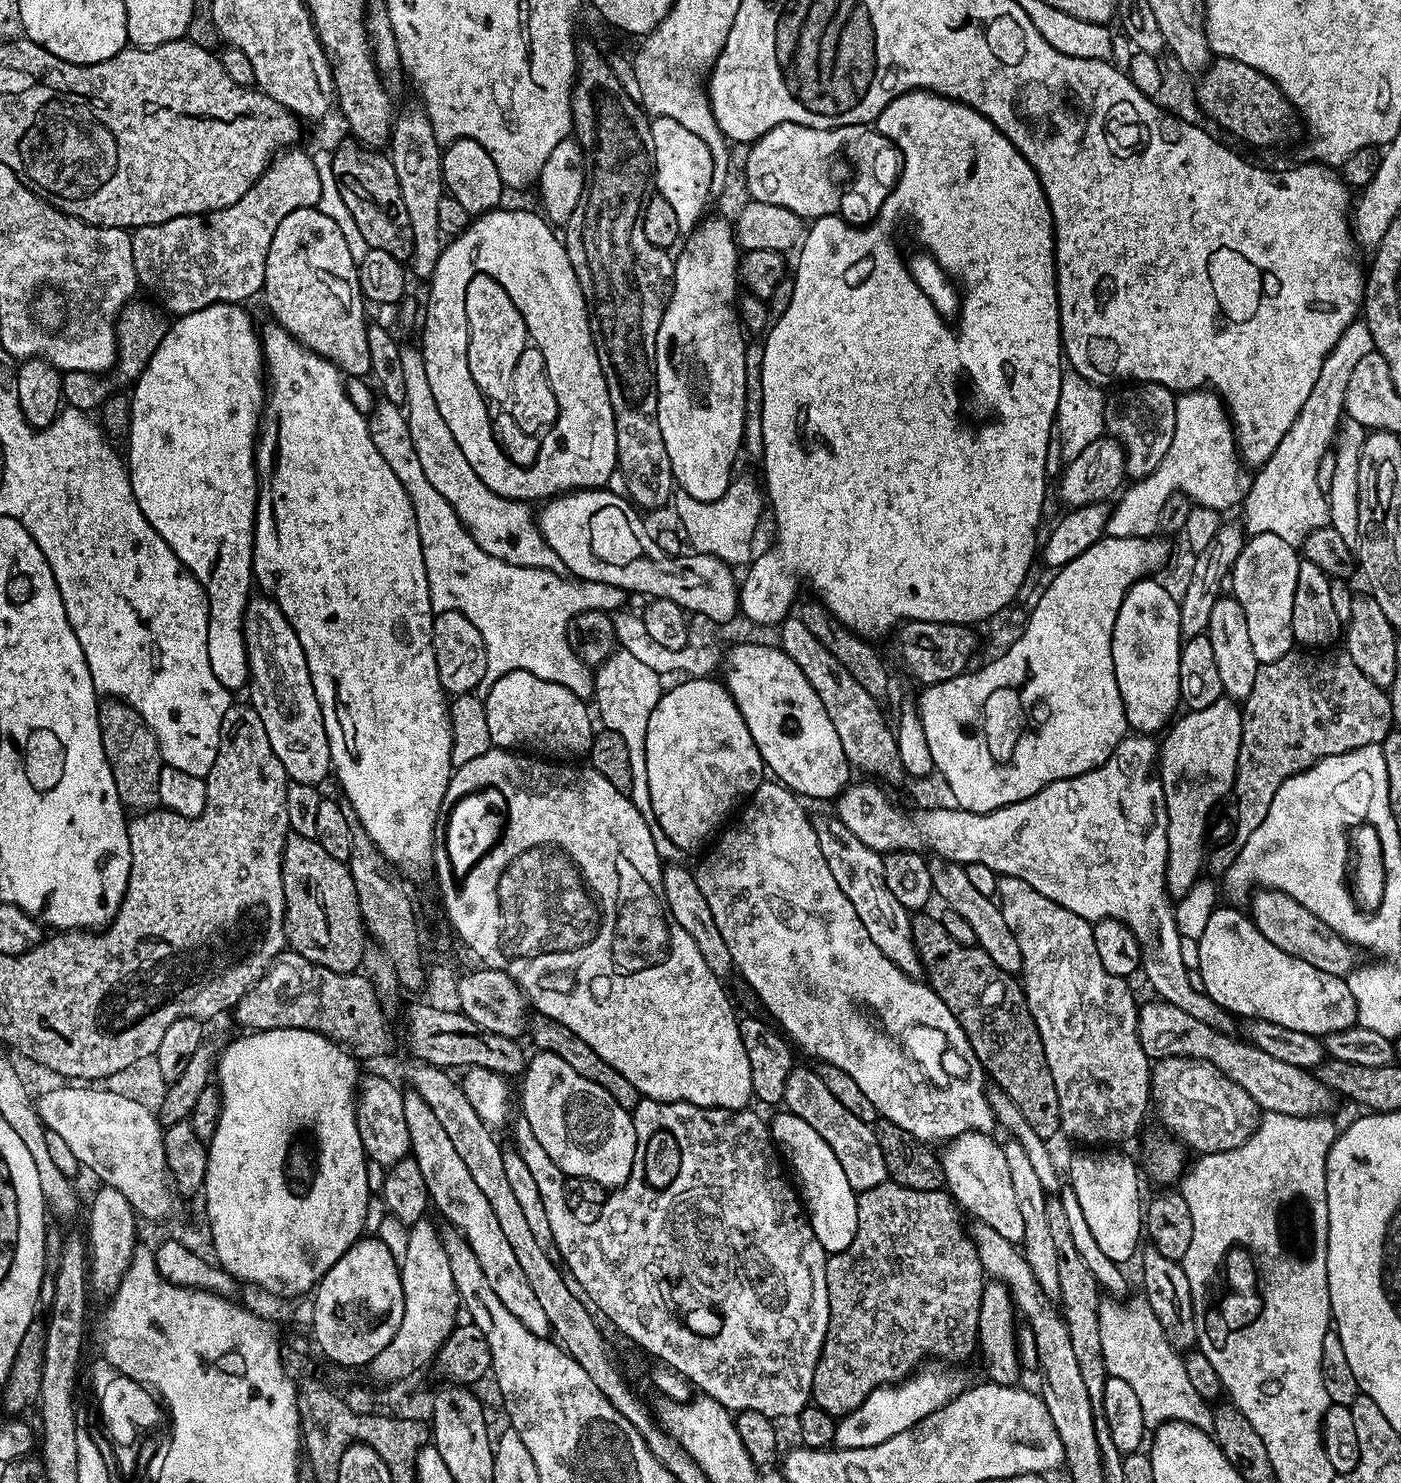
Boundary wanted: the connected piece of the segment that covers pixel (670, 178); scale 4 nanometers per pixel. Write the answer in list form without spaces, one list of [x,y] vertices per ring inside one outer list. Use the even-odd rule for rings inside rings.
[[[651,117],[654,134],[654,188],[674,209],[678,218],[678,230],[681,234],[694,231],[705,215],[704,207],[712,196],[714,178],[714,158],[706,150],[706,142],[697,138],[690,130],[678,126],[674,118]]]

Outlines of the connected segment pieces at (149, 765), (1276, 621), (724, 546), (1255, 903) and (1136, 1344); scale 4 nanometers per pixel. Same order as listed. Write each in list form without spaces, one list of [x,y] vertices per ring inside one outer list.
[[[104,698],[99,701],[99,705],[102,750],[106,754],[110,774],[114,774],[114,786],[118,786],[120,803],[128,810],[155,809],[160,804],[158,778],[162,767],[160,744],[156,735],[152,733],[150,726],[146,726],[142,714],[138,714],[138,710],[134,710],[123,700]]]
[[[1258,533],[1245,543],[1231,570],[1231,595],[1242,606],[1242,614],[1246,614],[1254,658],[1261,665],[1274,662],[1282,658],[1282,654],[1293,651],[1294,586],[1298,586],[1300,561],[1293,544],[1278,538],[1277,534]]]
[[[737,475],[728,485],[726,494],[722,494],[722,498],[714,502],[702,502],[698,498],[690,498],[690,494],[677,491],[674,496],[676,516],[680,519],[679,527],[687,543],[697,552],[704,552],[708,556],[717,556],[719,560],[725,560],[729,566],[747,565],[754,556],[752,539],[756,536],[760,515],[763,512],[765,515],[766,512],[766,500],[758,480],[757,484],[752,476]]]
[[[1260,888],[1251,897],[1252,912],[1250,918],[1256,929],[1266,938],[1266,942],[1274,942],[1278,950],[1286,950],[1294,958],[1302,958],[1302,962],[1310,962],[1310,966],[1318,966],[1318,970],[1326,970],[1326,974],[1347,977],[1357,965],[1357,949],[1347,941],[1343,934],[1335,932],[1322,922],[1321,918],[1306,910],[1302,902],[1294,902],[1288,892],[1279,892],[1273,888]]]
[[[1140,1294],[1125,1304],[1119,1304],[1116,1300],[1119,1299],[1105,1299],[1098,1310],[1102,1358],[1109,1376],[1130,1382],[1130,1387],[1142,1406],[1145,1429],[1155,1430],[1166,1422],[1177,1420],[1211,1433],[1214,1426],[1213,1405],[1204,1400],[1198,1390],[1194,1390],[1194,1385],[1186,1375],[1181,1353],[1170,1346],[1162,1330],[1162,1322],[1158,1322],[1147,1300]]]

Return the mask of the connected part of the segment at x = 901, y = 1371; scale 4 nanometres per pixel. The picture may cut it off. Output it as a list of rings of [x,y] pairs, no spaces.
[[[887,1179],[884,1183],[859,1193],[856,1205],[858,1206],[858,1230],[854,1234],[854,1242],[850,1242],[846,1250],[831,1253],[826,1262],[826,1290],[830,1302],[830,1322],[812,1383],[814,1403],[837,1418],[843,1418],[848,1412],[854,1411],[875,1388],[894,1385],[911,1376],[913,1371],[920,1368],[929,1358],[935,1358],[941,1362],[960,1362],[956,1360],[964,1360],[971,1352],[975,1353],[980,1335],[980,1299],[986,1283],[986,1273],[978,1258],[976,1242],[971,1235],[966,1234],[966,1224],[964,1228],[963,1222],[960,1221],[961,1209],[947,1191],[910,1190],[906,1186]]]

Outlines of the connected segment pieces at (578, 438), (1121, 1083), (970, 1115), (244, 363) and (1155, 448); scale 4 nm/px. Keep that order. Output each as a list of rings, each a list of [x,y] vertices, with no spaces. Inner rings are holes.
[[[501,206],[485,212],[483,216],[475,217],[463,233],[451,237],[441,247],[438,266],[434,266],[430,277],[432,285],[428,288],[428,309],[424,312],[424,329],[421,330],[418,341],[426,366],[426,382],[430,382],[430,394],[434,394],[438,411],[442,413],[450,434],[454,434],[458,450],[462,450],[462,455],[466,462],[470,462],[474,474],[478,474],[478,478],[482,478],[482,482],[490,490],[494,490],[494,494],[507,500],[525,502],[544,502],[563,493],[579,492],[586,488],[603,489],[612,473],[617,471],[614,410],[610,406],[610,390],[606,386],[606,378],[592,337],[588,303],[584,300],[578,274],[574,274],[574,266],[570,262],[570,254],[564,248],[563,239],[557,233],[555,236],[552,233],[555,232],[553,225],[539,211],[536,212],[523,212],[520,208]],[[475,276],[494,279],[505,288],[506,294],[525,319],[531,343],[542,352],[545,372],[554,397],[557,398],[556,421],[543,433],[544,441],[536,452],[536,461],[532,468],[508,468],[508,456],[496,441],[496,432],[492,429],[491,418],[488,417],[488,404],[484,401],[485,393],[470,374],[466,352],[444,352],[444,316],[457,321],[463,317],[466,286]]]
[[[1013,876],[999,877],[998,903],[1006,926],[1018,938],[1018,950],[1022,950],[1022,987],[1046,1050],[1054,1090],[1058,1090],[1060,1132],[1072,1140],[1081,1140],[1084,1146],[1123,1145],[1120,1143],[1139,1130],[1144,1115],[1150,1112],[1150,1059],[1139,1041],[1138,1000],[1132,997],[1131,983],[1102,966],[1098,946],[1094,946],[1093,921],[1058,906],[1058,902],[1050,902],[1030,882]]]
[[[779,782],[761,784],[760,789],[752,793],[747,803],[743,805],[739,813],[740,821],[733,828],[725,827],[719,833],[718,839],[707,849],[708,857],[694,868],[698,890],[702,890],[702,898],[706,898],[706,903],[710,905],[710,914],[714,914],[714,923],[717,924],[718,931],[722,933],[722,939],[726,941],[726,946],[730,950],[735,971],[738,976],[740,972],[741,978],[752,987],[753,994],[764,1003],[765,1010],[769,1012],[767,1015],[779,1025],[783,1035],[799,1051],[801,1048],[806,1055],[817,1056],[817,1061],[838,1066],[838,1070],[846,1070],[846,1074],[850,1074],[850,1078],[854,1078],[854,1082],[858,1082],[858,1087],[866,1093],[866,1098],[874,1102],[877,1113],[883,1119],[894,1122],[894,1126],[902,1126],[902,1130],[914,1134],[914,1138],[925,1142],[933,1142],[932,1140],[947,1142],[967,1132],[991,1133],[993,1131],[991,1128],[996,1124],[996,1116],[988,1101],[986,1073],[979,1058],[974,1054],[962,1026],[954,1018],[954,1014],[950,1014],[946,1002],[938,998],[933,988],[906,975],[901,968],[894,966],[894,962],[890,962],[890,958],[886,958],[886,954],[882,954],[882,950],[878,950],[878,946],[874,946],[874,942],[870,942],[870,934],[866,934],[862,918],[854,914],[850,898],[842,894],[838,882],[834,882],[834,874],[830,874],[830,866],[826,866],[826,858],[822,858],[822,846],[818,846],[818,834],[812,825],[813,817],[807,816],[800,804],[803,804],[801,797],[785,788],[783,784]]]
[[[211,304],[202,310],[194,310],[190,314],[181,316],[171,321],[168,333],[162,339],[149,364],[141,372],[130,392],[132,401],[132,421],[126,437],[128,452],[126,451],[126,463],[128,465],[128,477],[134,498],[138,502],[138,510],[154,526],[158,534],[174,550],[174,554],[183,562],[189,574],[204,587],[204,593],[208,596],[208,641],[206,642],[206,654],[210,658],[210,670],[214,670],[214,678],[222,682],[229,692],[239,693],[248,683],[248,651],[244,641],[244,611],[250,599],[250,593],[254,588],[252,575],[252,543],[256,533],[256,497],[260,495],[260,485],[256,474],[256,442],[264,414],[266,403],[266,369],[264,367],[264,350],[258,328],[252,325],[248,317],[247,307],[240,304]]]
[[[1132,382],[1120,386],[1104,401],[1107,435],[1124,448],[1124,470],[1133,481],[1145,480],[1162,462],[1170,442],[1174,442],[1177,393],[1158,382]]]

